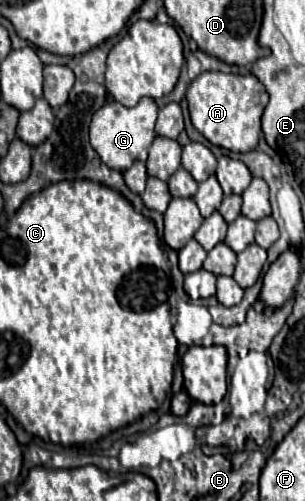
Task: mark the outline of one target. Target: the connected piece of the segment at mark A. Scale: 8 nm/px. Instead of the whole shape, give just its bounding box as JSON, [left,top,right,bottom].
[186,71,268,153]

